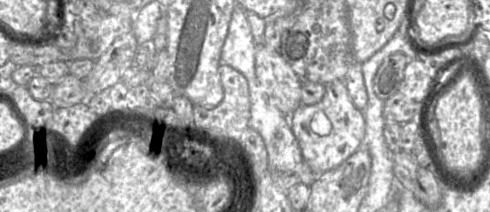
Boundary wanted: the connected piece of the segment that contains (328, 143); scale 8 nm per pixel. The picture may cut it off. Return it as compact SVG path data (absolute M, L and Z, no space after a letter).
M344 80L325 84L325 95L319 103L300 105L287 116L304 162L317 174L330 171L342 164L359 149L365 137L363 111L353 104Z

